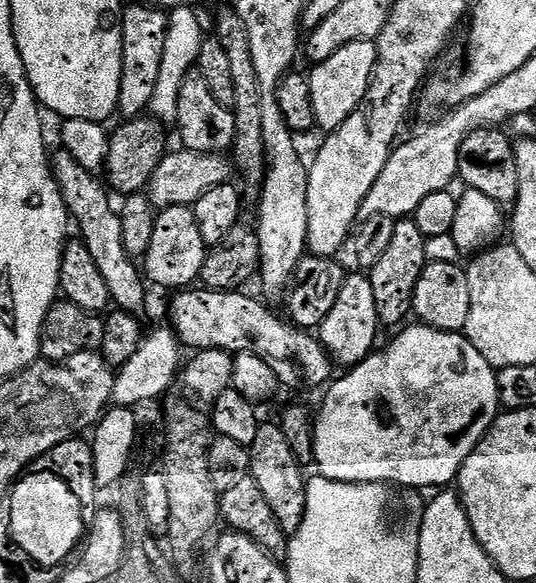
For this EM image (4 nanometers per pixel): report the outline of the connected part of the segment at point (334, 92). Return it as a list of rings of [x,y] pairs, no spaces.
[[[371,40],[350,42],[338,50],[338,54],[330,54],[326,62],[315,65],[307,73],[310,86],[310,102],[314,102],[314,118],[316,128],[325,133],[333,132],[354,110],[358,110],[358,102],[366,98],[366,86],[370,86],[372,71],[376,65],[376,46]]]

